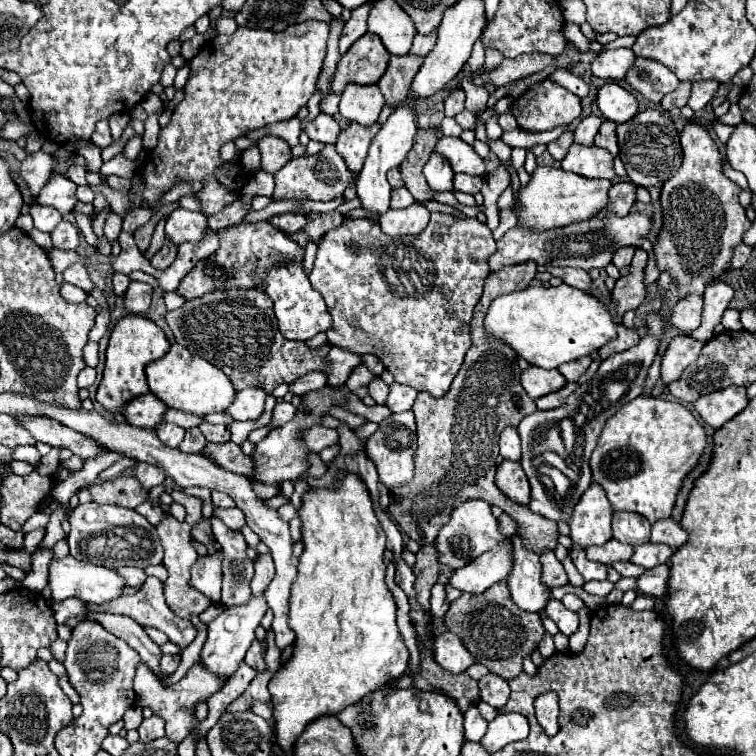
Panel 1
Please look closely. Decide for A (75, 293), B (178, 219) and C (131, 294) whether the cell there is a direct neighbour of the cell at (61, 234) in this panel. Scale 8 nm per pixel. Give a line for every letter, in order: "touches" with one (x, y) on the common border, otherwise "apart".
A: apart
B: apart
C: apart

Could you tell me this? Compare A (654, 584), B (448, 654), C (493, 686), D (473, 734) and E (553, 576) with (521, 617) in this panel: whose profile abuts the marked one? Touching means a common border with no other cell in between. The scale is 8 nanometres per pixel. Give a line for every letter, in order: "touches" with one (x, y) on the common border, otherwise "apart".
A: apart
B: touches (463, 644)
C: touches (498, 675)
D: apart
E: apart

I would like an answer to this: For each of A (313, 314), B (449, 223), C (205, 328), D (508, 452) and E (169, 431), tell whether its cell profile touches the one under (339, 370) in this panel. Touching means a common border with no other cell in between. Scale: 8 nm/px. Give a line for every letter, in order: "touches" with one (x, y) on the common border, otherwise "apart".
A: apart
B: touches (346, 349)
C: touches (325, 358)
D: apart
E: apart

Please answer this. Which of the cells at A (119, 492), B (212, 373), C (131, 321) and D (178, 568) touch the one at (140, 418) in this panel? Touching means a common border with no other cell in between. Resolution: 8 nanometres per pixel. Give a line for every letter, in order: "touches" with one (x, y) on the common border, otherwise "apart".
A: apart
B: touches (158, 398)
C: touches (132, 400)
D: apart

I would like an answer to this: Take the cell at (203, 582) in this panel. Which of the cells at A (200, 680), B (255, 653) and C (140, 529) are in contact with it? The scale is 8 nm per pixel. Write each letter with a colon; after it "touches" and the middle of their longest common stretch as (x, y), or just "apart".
A: apart
B: apart
C: apart

